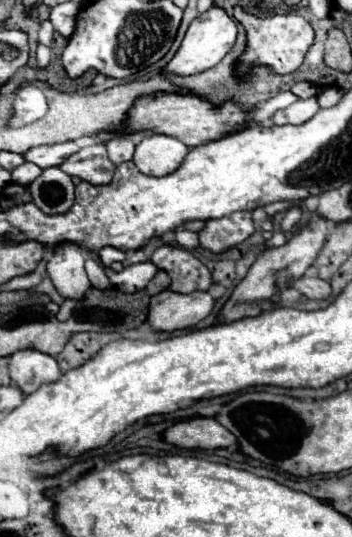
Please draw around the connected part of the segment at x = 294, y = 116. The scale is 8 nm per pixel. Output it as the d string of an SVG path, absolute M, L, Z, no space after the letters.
M308 98L308 100L298 100L284 110L278 110L270 120L272 124L304 124L316 112L318 112L316 98Z

